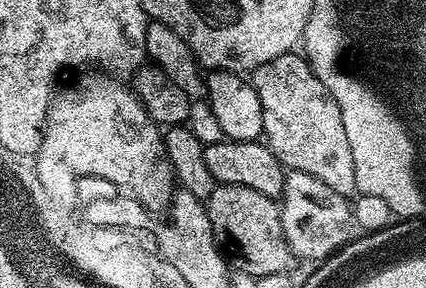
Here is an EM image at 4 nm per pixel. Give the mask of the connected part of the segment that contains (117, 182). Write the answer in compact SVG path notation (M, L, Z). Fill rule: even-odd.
M93 72L82 73L85 75L74 86L62 89L54 97L36 154L67 152L67 158L77 160L77 166L87 170L87 180L102 178L113 186L122 186L122 191L136 198L146 211L168 211L175 179L165 156L164 141L159 140L158 127L149 119L134 91L121 83L124 81L101 72L89 73Z

